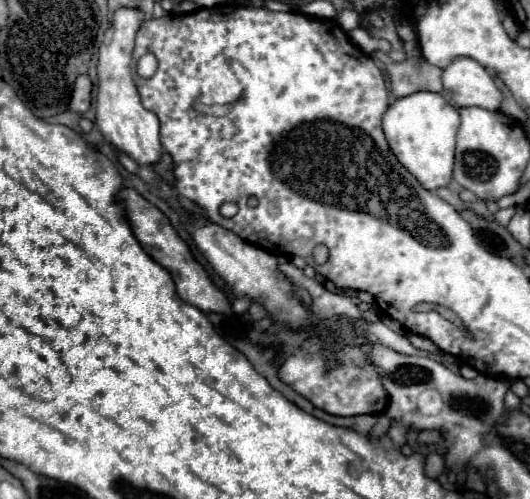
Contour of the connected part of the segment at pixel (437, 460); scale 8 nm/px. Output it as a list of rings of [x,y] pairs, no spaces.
[[[430,453],[426,459],[426,475],[432,479],[438,479],[442,469],[444,469],[444,459],[438,453]]]

